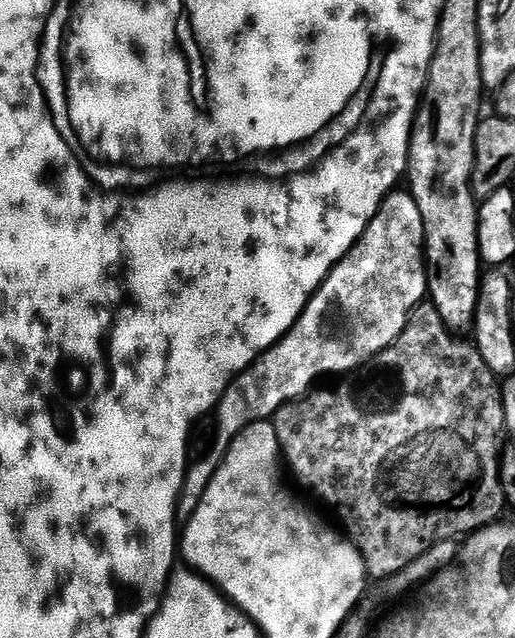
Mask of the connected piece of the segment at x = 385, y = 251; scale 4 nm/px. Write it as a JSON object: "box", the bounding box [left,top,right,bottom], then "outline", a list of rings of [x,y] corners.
{"box":[177,189,429,521],"outline":[[[397,189],[381,202],[381,208],[367,225],[361,240],[334,265],[329,276],[321,282],[321,287],[310,297],[308,305],[295,321],[293,328],[270,351],[266,351],[252,367],[241,372],[225,390],[225,395],[215,408],[217,436],[214,439],[212,436],[204,452],[206,455],[194,467],[192,464],[186,470],[181,494],[177,497],[178,520],[188,521],[193,516],[207,485],[211,485],[211,477],[217,472],[217,466],[227,453],[229,443],[244,427],[249,427],[252,423],[272,420],[281,406],[291,399],[299,399],[306,394],[316,384],[313,382],[320,375],[329,375],[332,371],[354,370],[353,372],[356,372],[373,356],[386,351],[399,337],[399,333],[403,333],[409,314],[426,298],[428,290],[429,272],[425,262],[423,213],[419,213],[419,205],[415,205],[412,195]]]}

